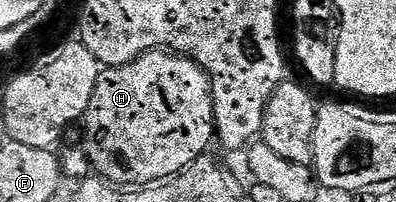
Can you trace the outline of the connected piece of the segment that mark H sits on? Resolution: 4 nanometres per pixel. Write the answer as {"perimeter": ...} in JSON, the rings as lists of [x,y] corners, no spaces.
{"perimeter":[[[170,50],[143,52],[122,68],[106,68],[99,75],[88,110],[82,119],[83,150],[91,169],[113,186],[134,186],[139,182],[165,182],[178,176],[207,151],[216,136],[210,79],[197,64]]]}

